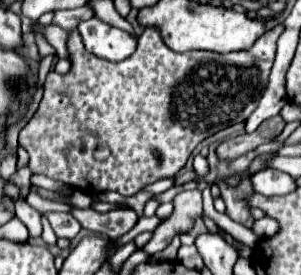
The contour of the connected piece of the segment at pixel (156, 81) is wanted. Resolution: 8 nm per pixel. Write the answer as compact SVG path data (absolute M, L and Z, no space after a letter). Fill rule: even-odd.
M278 25L266 31L254 47L246 51L174 53L172 49L166 49L158 29L146 27L138 39L138 49L120 63L98 59L88 53L78 29L72 29L68 37L70 71L66 75L56 71L48 73L40 107L18 135L18 145L28 151L30 171L68 183L88 195L98 195L108 189L118 191L124 197L136 195L152 181L176 177L200 141L232 123L246 121L258 107L258 101L268 87L268 75L276 57L276 41L282 29L284 27Z

